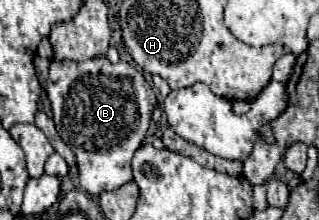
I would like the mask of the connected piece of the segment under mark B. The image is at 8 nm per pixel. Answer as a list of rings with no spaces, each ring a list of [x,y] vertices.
[[[106,56],[82,62],[52,62],[46,92],[58,134],[78,160],[80,186],[98,196],[130,182],[130,160],[140,148],[156,108],[156,94],[142,72],[122,60],[112,64]]]

